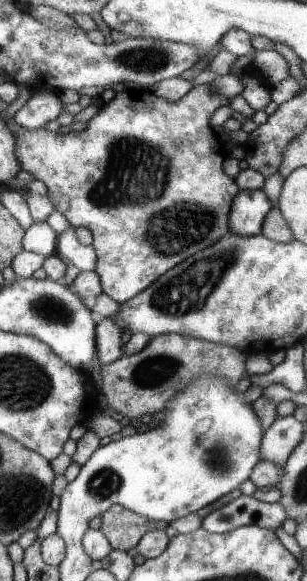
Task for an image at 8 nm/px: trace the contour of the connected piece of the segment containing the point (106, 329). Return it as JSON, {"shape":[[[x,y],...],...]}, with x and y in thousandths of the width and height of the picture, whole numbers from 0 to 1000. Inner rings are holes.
{"shape":[[[339,546],[316,559],[316,621],[332,628],[378,623],[404,611],[394,597],[397,566],[355,546]]]}

